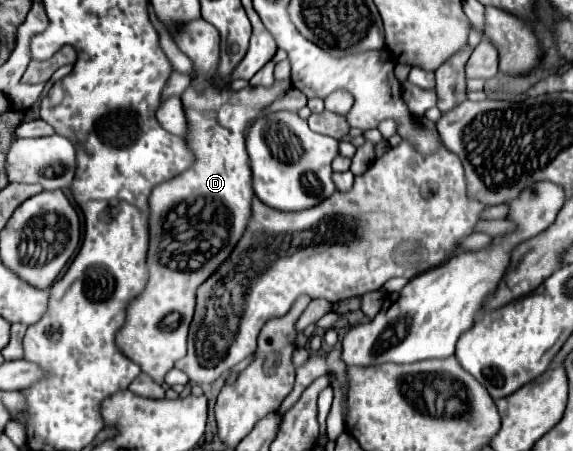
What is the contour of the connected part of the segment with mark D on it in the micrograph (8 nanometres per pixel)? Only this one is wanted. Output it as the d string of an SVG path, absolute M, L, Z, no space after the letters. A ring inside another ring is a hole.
M204 19L180 23L178 27L168 27L162 21L160 25L166 27L176 47L194 61L198 73L196 81L186 89L186 95L182 95L190 125L186 141L194 151L196 161L194 167L176 179L152 189L148 249L150 279L146 291L142 291L142 295L128 307L126 327L118 333L118 345L128 359L138 363L144 373L162 385L166 373L186 355L198 287L230 259L230 253L246 233L252 217L254 191L244 129L264 107L286 93L288 83L276 83L270 89L246 87L242 91L208 87L218 65L218 31ZM178 251L182 251L182 261L178 261Z

